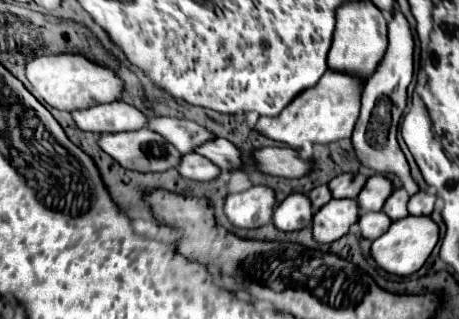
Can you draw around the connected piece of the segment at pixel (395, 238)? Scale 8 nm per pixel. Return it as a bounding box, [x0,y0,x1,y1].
[371,216,439,276]

